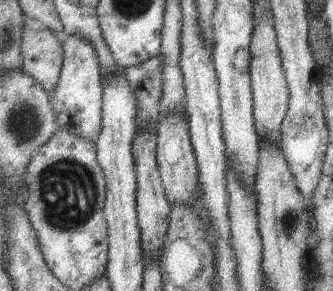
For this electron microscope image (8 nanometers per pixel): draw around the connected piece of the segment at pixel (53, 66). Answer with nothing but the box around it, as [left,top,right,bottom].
[22,25,64,93]

